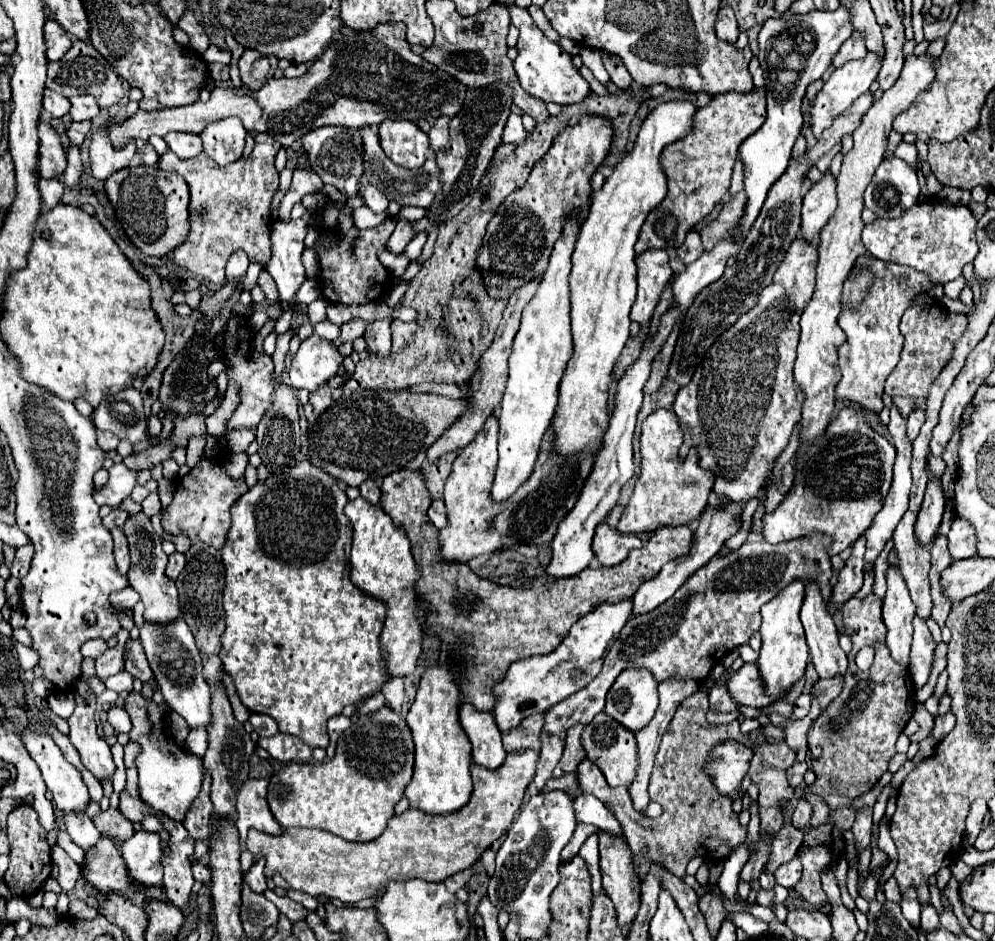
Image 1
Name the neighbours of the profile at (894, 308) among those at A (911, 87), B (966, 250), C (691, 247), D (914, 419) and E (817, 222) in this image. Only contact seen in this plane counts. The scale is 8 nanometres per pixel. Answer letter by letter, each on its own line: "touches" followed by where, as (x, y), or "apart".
A: touches (837, 353)
B: touches (904, 265)
C: apart
D: apart
E: apart

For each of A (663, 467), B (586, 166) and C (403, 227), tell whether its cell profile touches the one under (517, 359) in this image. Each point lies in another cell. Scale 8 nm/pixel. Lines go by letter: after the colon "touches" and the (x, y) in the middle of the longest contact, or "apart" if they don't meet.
A: apart
B: touches (556, 241)
C: apart

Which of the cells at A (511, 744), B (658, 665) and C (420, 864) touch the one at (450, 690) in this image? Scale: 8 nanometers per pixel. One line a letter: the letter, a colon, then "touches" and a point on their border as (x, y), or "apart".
A: apart
B: apart
C: touches (457, 809)

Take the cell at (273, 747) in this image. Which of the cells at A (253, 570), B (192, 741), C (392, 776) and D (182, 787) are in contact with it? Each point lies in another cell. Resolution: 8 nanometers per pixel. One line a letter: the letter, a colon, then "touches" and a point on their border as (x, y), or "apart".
A: touches (298, 737)
B: apart
C: touches (296, 761)
D: apart

